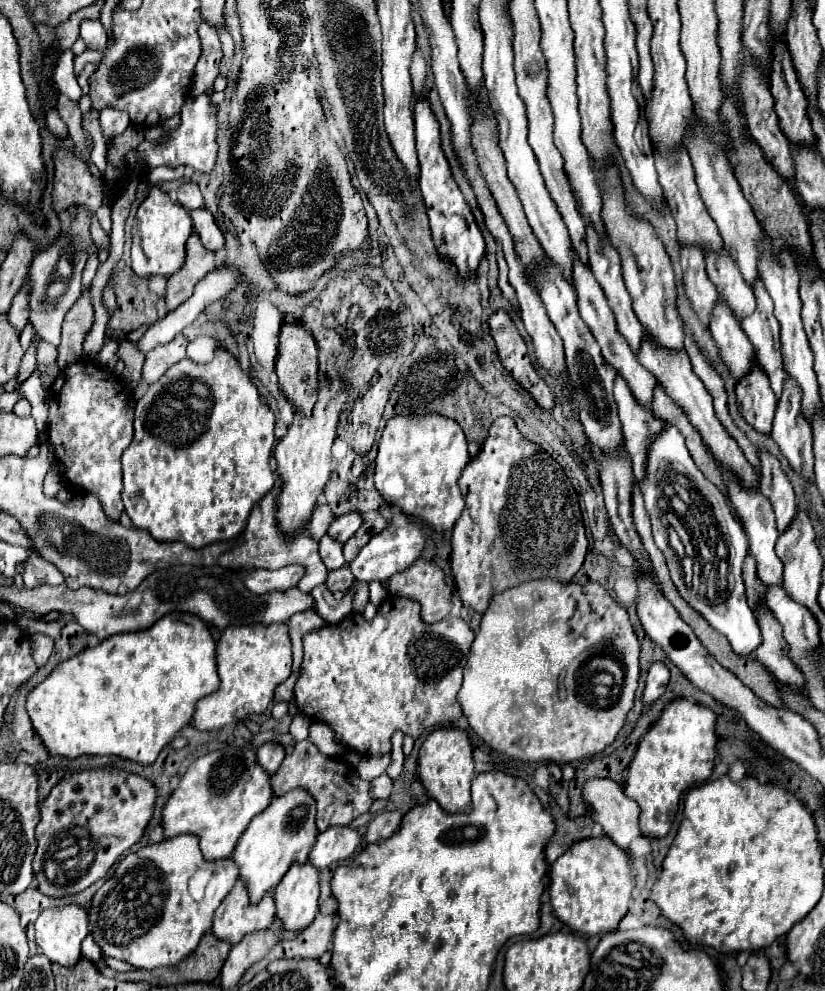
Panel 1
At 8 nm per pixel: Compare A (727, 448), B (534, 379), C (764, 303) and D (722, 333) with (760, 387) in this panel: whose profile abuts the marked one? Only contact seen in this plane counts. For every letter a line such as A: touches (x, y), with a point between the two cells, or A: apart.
A: apart
B: apart
C: touches (767, 378)
D: touches (748, 370)

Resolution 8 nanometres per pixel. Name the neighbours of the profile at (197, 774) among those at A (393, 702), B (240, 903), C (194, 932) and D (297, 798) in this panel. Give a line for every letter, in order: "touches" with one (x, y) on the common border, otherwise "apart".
A: apart
B: apart
C: touches (199, 846)
D: touches (249, 823)

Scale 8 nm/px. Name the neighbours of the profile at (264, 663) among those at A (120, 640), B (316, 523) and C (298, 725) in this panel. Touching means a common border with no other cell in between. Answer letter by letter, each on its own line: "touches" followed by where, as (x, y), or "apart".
A: touches (218, 686)
B: apart
C: apart

